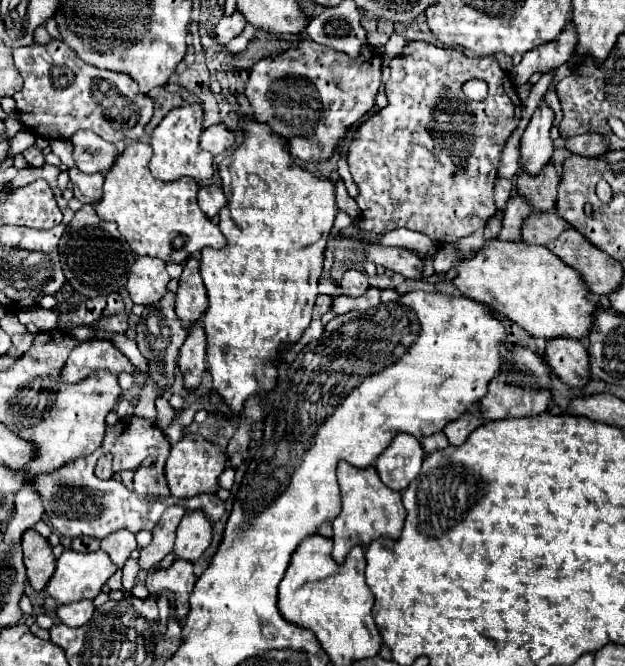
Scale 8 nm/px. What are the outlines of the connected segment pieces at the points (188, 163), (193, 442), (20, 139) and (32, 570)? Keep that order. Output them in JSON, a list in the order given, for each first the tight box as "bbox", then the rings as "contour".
[{"bbox":[150,104,214,180],"contour":[[[182,104],[168,112],[162,122],[152,130],[150,144],[154,156],[150,160],[150,170],[158,180],[178,180],[182,176],[190,176],[194,180],[208,180],[214,174],[214,156],[200,148],[204,110],[200,104]]]},{"bbox":[164,432,226,498],"contour":[[[190,432],[182,440],[172,444],[172,452],[166,460],[164,472],[166,472],[168,486],[172,490],[172,496],[190,498],[190,496],[202,494],[202,492],[214,494],[218,490],[218,476],[222,474],[224,468],[226,468],[226,456],[216,452],[214,446],[208,440],[204,440],[200,434]]]},{"bbox":[9,130,36,157],"contour":[[[21,130],[10,140],[9,157],[21,154],[35,143],[36,137],[31,131]]]},{"bbox":[22,528,54,590],"contour":[[[34,528],[26,530],[22,536],[22,550],[24,550],[24,564],[28,568],[28,582],[34,590],[44,590],[50,576],[54,574],[54,554],[46,538],[42,538]]]}]

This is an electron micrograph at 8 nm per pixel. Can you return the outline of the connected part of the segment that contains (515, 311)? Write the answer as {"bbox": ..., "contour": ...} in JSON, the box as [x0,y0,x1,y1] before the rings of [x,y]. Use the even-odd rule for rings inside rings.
{"bbox":[452,238,596,338],"contour":[[[494,238],[474,252],[472,258],[458,260],[454,270],[458,274],[452,282],[464,296],[492,306],[498,314],[518,322],[534,338],[582,338],[590,332],[596,304],[586,298],[588,288],[582,276],[548,248]]]}

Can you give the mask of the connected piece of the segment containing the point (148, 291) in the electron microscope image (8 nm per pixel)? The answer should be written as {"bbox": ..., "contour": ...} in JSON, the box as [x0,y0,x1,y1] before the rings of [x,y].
{"bbox":[128,256,170,304],"contour":[[[138,256],[132,264],[128,278],[128,292],[134,304],[154,304],[166,294],[166,284],[170,276],[166,272],[166,264],[162,260],[154,260],[150,256]]]}

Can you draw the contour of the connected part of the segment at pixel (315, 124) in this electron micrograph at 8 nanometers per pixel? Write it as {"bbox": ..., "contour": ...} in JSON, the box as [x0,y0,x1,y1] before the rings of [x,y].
{"bbox":[246,38,382,162],"contour":[[[306,38],[282,54],[258,60],[250,70],[246,98],[254,108],[256,120],[266,122],[288,140],[294,158],[318,162],[330,158],[346,128],[374,108],[380,78],[382,64],[376,52],[362,52],[350,58]]]}

